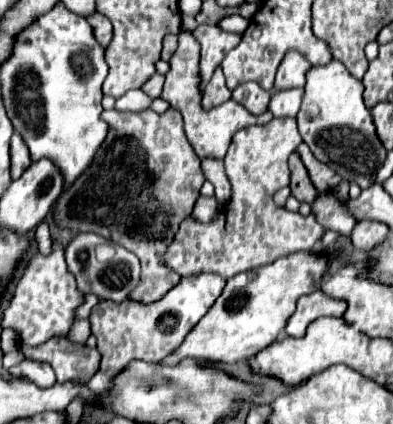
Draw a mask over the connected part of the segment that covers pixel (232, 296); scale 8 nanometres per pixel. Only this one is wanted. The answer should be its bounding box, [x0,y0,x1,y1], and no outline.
[158,252,328,366]

